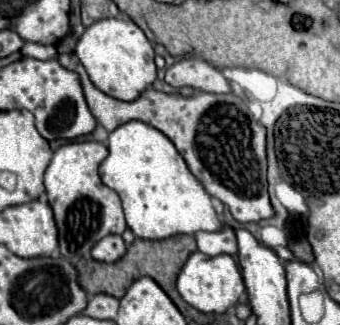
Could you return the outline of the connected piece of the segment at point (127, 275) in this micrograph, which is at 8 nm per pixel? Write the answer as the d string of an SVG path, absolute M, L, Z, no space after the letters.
M175 235L171 239L163 239L163 241L145 241L145 239L135 239L133 245L129 245L127 253L115 261L115 263L99 263L99 261L81 261L77 263L79 267L79 283L81 287L89 293L89 295L113 295L117 299L121 299L125 295L125 291L129 289L129 285L133 283L133 279L141 279L141 277L151 277L159 283L159 287L171 297L171 301L177 305L181 301L181 295L175 289L175 279L177 273L181 269L181 265L187 261L187 257L197 251L197 243L193 235Z

